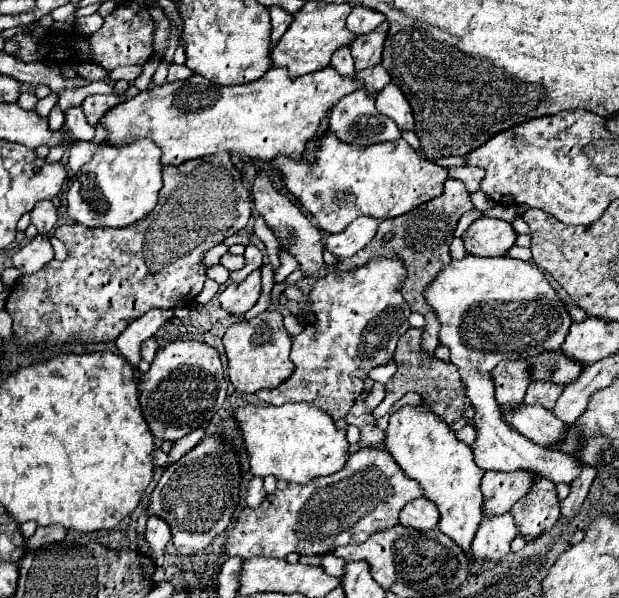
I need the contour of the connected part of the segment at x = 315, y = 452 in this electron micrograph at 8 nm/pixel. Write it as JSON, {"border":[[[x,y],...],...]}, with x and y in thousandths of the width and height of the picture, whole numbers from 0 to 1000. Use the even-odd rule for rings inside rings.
{"border":[[[464,672],[457,679],[389,679],[376,689],[393,722],[402,756],[405,789],[412,796],[441,793],[447,803],[496,809],[515,796],[548,789],[564,766],[564,739],[557,719],[544,719],[538,699],[519,682],[496,672]]]}

